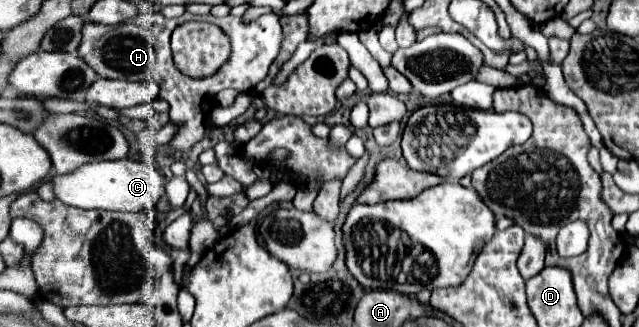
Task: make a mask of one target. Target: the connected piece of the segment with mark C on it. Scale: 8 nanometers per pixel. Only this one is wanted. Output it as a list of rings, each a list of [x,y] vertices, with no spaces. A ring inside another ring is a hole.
[[[130,158],[90,162],[76,168],[70,174],[54,176],[56,198],[64,204],[78,208],[98,208],[98,210],[120,210],[120,212],[150,212],[156,216],[156,204],[166,196],[166,178],[156,170],[156,166],[146,162],[134,162]]]

